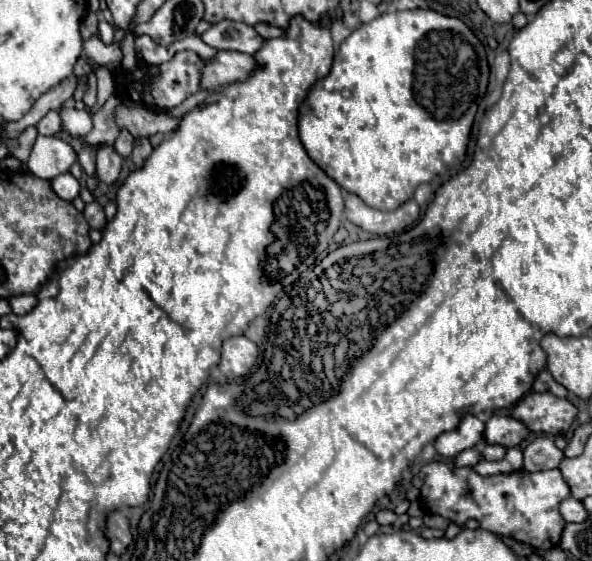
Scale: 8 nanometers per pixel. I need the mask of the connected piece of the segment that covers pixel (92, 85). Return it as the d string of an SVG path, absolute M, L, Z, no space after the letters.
M95 74L89 76L89 86L87 86L87 90L85 90L83 102L85 102L87 108L91 108L91 106L97 102L97 80L95 80Z

